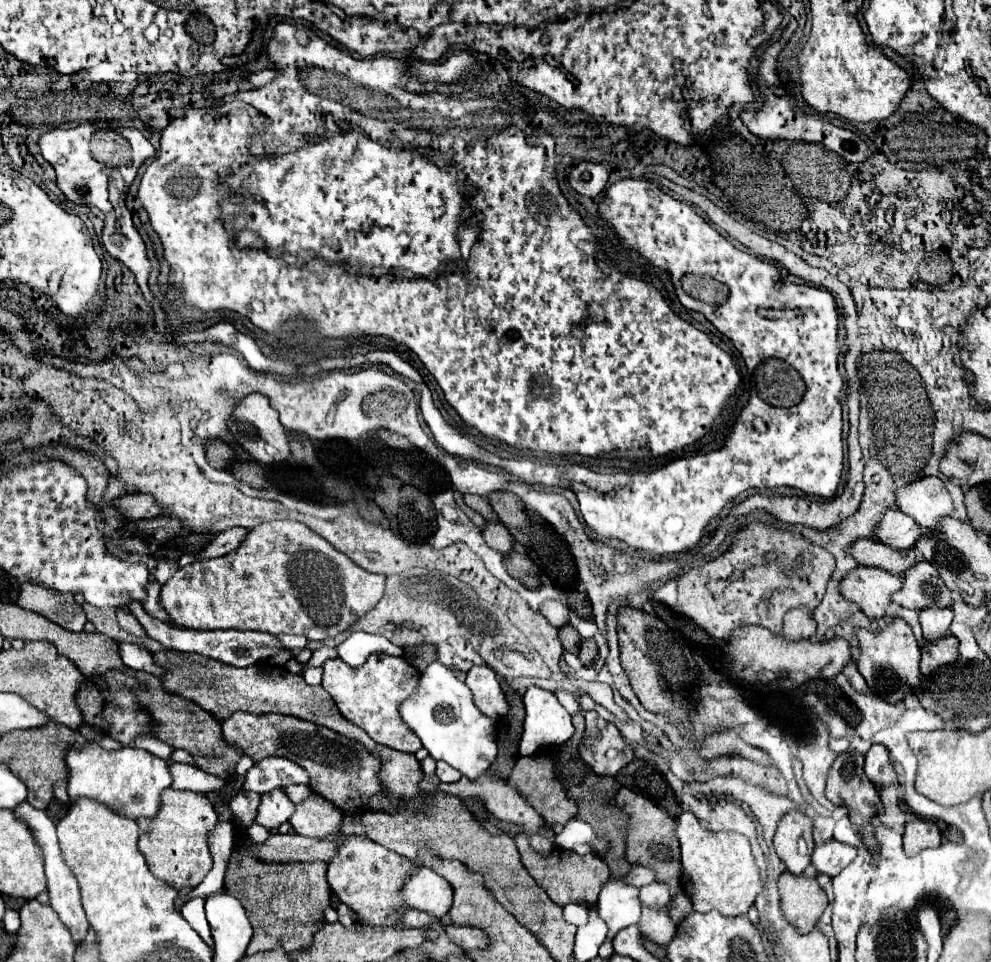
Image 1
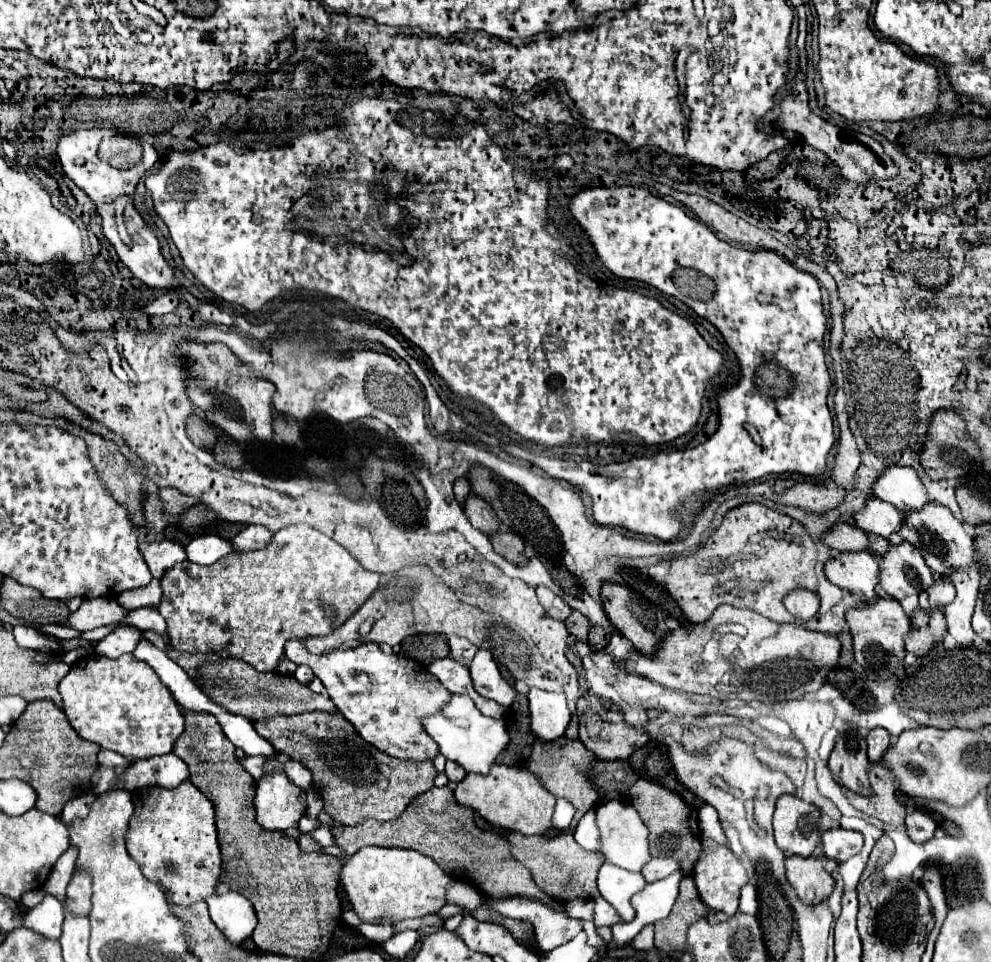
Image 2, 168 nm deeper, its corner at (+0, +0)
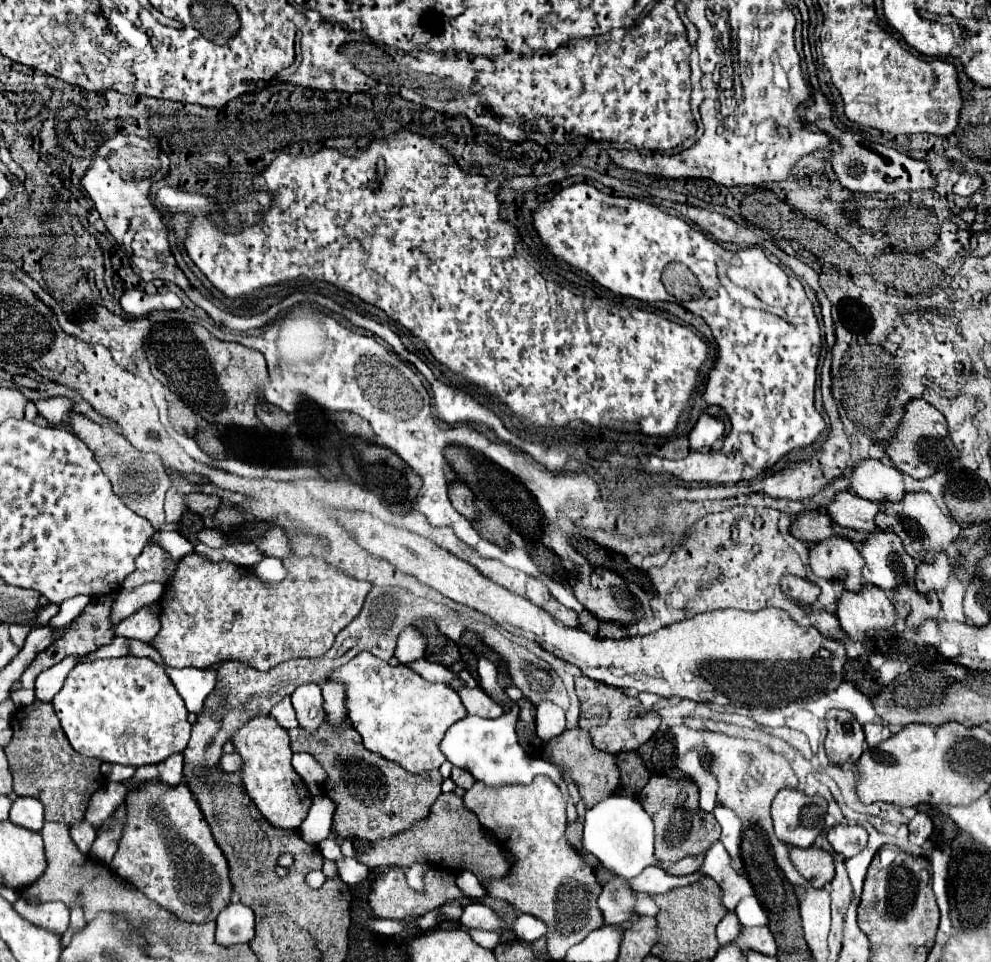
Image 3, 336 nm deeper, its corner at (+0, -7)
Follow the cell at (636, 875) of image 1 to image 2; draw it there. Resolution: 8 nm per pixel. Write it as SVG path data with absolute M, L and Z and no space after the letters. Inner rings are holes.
M663 856L663 858L653 858L649 864L645 864L641 874L647 882L655 882L671 876L677 870L679 870L679 860L673 856Z

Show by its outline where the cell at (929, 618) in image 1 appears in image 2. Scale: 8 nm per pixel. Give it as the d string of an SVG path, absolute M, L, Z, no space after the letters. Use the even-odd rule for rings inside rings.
M941 576L919 594L919 604L925 610L935 608L935 606L945 608L949 602L953 602L953 598L955 598L955 586L951 584L947 576Z

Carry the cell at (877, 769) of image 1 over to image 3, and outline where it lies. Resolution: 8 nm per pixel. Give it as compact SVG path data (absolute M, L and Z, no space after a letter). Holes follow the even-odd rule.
M867 723L865 727L865 739L869 747L877 747L877 743L883 743L885 739L891 737L891 731L887 725L877 725L877 723Z

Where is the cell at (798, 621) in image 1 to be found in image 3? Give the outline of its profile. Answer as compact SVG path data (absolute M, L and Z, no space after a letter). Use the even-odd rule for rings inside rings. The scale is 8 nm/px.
M785 575L781 579L781 589L785 593L787 599L791 601L799 601L799 603L805 603L805 605L815 605L815 601L819 599L819 587L807 579L799 579L799 577L793 577L793 575Z

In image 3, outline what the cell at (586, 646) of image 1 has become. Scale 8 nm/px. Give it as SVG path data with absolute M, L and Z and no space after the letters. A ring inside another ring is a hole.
M601 623L599 625L599 631L597 631L597 637L601 639L621 639L627 635L627 627L625 625L619 625L619 623Z

